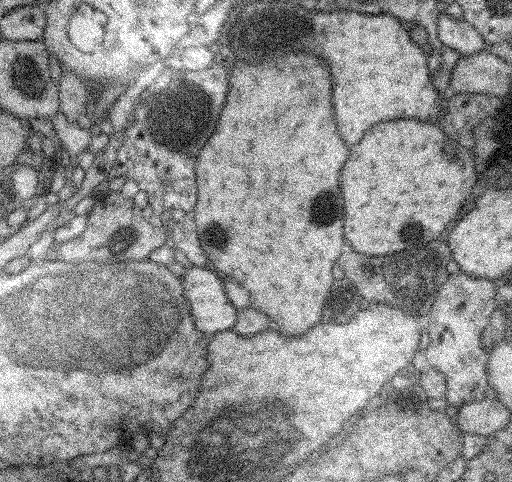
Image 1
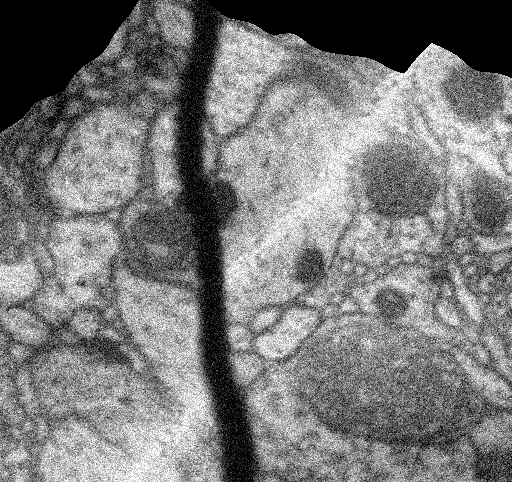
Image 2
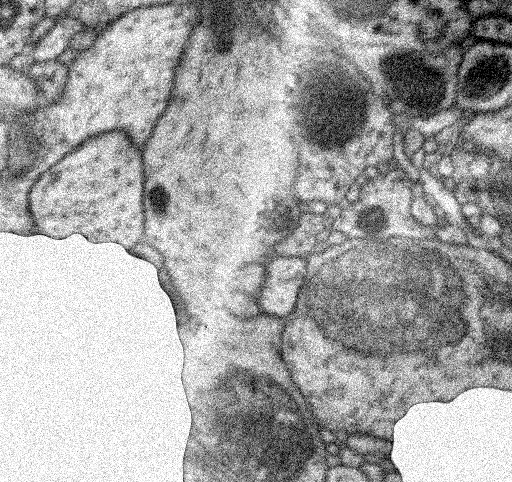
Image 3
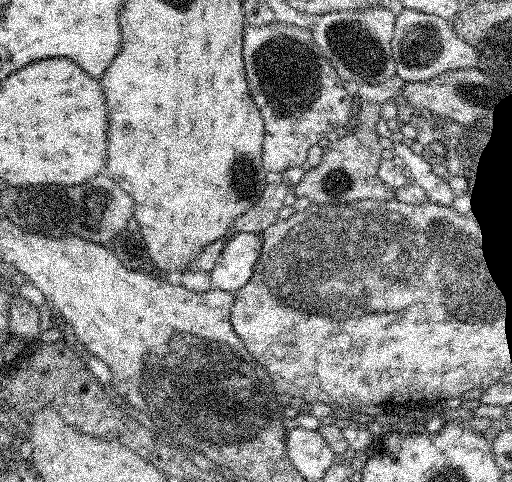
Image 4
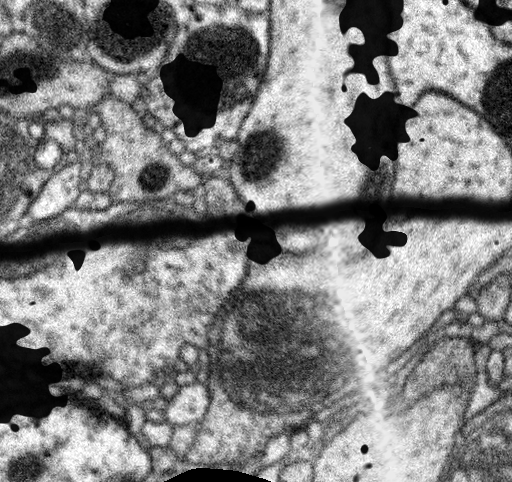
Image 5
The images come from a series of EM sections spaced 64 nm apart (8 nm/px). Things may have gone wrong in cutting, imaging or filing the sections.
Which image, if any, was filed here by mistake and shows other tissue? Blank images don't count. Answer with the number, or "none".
none

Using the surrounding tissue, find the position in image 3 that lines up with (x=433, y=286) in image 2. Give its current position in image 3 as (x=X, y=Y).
(x=401, y=191)

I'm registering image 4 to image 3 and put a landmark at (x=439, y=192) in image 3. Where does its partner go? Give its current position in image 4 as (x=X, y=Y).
(x=407, y=155)

